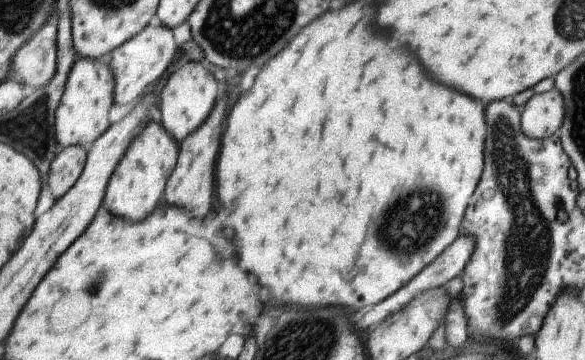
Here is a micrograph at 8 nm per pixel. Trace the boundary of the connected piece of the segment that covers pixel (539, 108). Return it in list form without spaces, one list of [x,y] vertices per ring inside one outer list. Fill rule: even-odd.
[[[558,90],[534,93],[520,108],[521,132],[533,139],[557,134],[563,116],[564,101]]]

